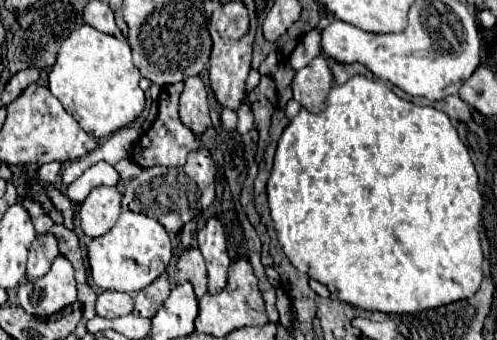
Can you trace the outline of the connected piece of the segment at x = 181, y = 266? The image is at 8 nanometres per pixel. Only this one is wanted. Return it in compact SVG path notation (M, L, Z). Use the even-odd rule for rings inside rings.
M187 249L177 261L177 271L179 271L179 283L193 283L195 295L203 297L207 293L207 269L205 261L199 249Z

